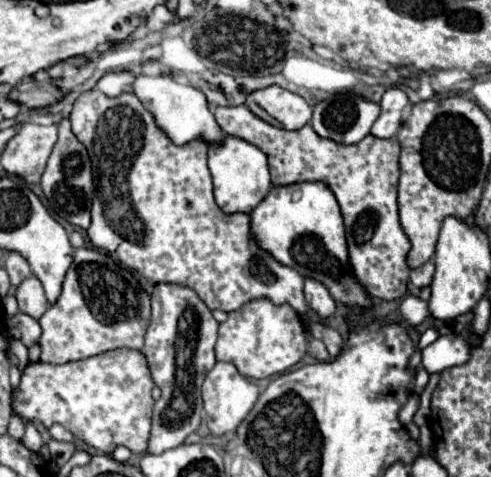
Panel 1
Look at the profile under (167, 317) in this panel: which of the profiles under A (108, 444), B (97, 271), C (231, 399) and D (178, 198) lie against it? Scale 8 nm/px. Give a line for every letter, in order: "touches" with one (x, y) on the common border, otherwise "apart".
A: touches (149, 369)
B: touches (150, 320)
C: touches (201, 394)
D: touches (189, 287)

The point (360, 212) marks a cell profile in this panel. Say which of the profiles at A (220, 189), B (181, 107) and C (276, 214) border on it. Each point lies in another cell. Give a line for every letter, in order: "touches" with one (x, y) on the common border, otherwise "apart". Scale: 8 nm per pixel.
A: touches (257, 147)
B: touches (216, 121)
C: touches (342, 222)

